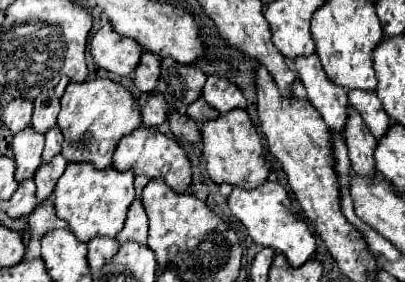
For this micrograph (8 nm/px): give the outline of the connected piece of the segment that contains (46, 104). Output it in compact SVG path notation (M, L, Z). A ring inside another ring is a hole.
M45 90L35 98L35 110L33 110L33 122L31 126L35 132L45 134L49 128L55 126L59 114L59 98L53 90Z

